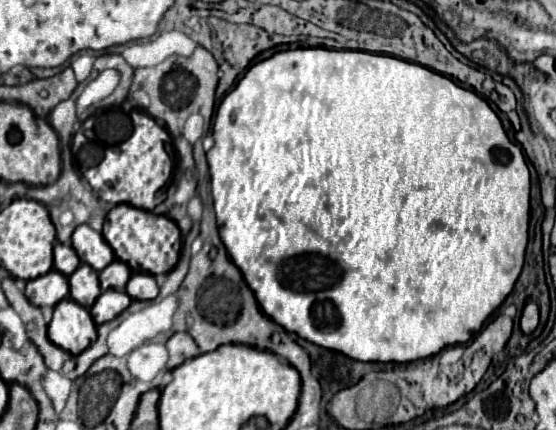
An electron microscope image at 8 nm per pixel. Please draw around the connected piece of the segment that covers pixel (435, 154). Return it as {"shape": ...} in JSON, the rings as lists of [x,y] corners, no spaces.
{"shape":[[[324,47],[292,49],[292,51],[274,53],[272,57],[252,65],[246,71],[246,75],[238,81],[238,85],[224,97],[224,101],[220,103],[220,107],[216,111],[212,137],[214,137],[214,147],[206,153],[206,157],[208,157],[208,165],[210,165],[210,185],[212,185],[212,199],[214,199],[216,225],[218,225],[220,239],[226,245],[228,255],[234,261],[234,265],[242,271],[248,287],[254,291],[254,295],[260,303],[260,309],[272,321],[282,325],[288,333],[296,333],[298,337],[302,337],[310,343],[316,343],[324,349],[344,353],[344,355],[348,355],[350,359],[356,359],[356,361],[404,363],[404,361],[416,361],[416,359],[426,359],[426,357],[438,355],[444,347],[466,343],[472,335],[476,335],[480,331],[480,327],[484,325],[484,321],[508,297],[508,293],[512,291],[512,287],[514,287],[514,283],[516,283],[516,279],[522,271],[524,251],[526,251],[526,243],[528,243],[528,221],[530,221],[530,171],[528,171],[524,153],[518,145],[510,143],[510,139],[506,137],[506,131],[502,129],[502,123],[500,123],[498,115],[490,109],[490,105],[482,97],[478,97],[470,89],[458,87],[452,79],[448,79],[440,73],[434,73],[434,71],[422,67],[422,65],[408,63],[408,61],[388,57],[388,55],[370,55],[366,51],[334,51],[334,49],[324,49]]]}

